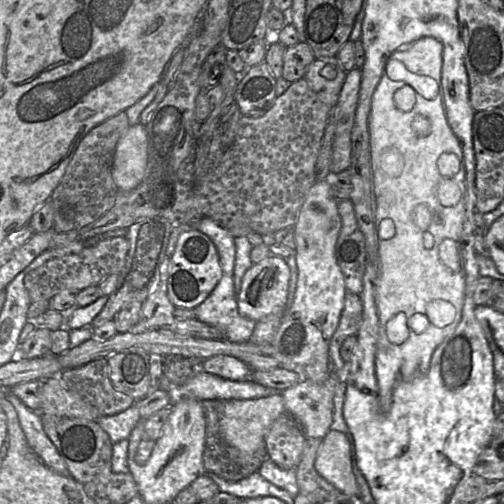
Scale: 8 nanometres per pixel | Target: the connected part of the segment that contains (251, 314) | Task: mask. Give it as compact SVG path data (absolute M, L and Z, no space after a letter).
M270 255L253 264L242 278L237 297L239 313L258 322L268 315L284 312L289 282L290 268L283 258Z

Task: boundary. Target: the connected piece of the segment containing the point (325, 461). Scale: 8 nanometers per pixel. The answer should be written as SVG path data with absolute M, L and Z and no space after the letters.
M330 430L326 434L316 456L315 468L341 493L359 497L350 444L344 433Z

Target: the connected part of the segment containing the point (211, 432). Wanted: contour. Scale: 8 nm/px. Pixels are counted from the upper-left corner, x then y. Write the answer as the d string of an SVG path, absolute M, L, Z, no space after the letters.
M227 400L201 402L206 429L203 451L204 468L229 482L242 480L257 472L264 460L229 446L220 432L220 419Z

